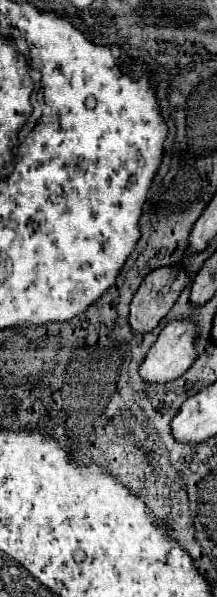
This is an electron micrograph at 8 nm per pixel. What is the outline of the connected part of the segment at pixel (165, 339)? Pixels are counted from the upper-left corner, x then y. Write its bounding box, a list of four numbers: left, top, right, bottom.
[139,320,195,384]

